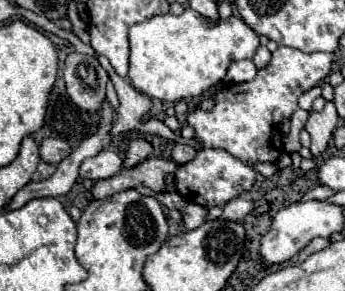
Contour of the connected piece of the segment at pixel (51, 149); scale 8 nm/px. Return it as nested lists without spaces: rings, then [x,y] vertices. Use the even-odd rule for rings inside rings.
[[[46,138],[40,144],[40,158],[48,164],[60,164],[70,154],[70,146],[58,138]]]

